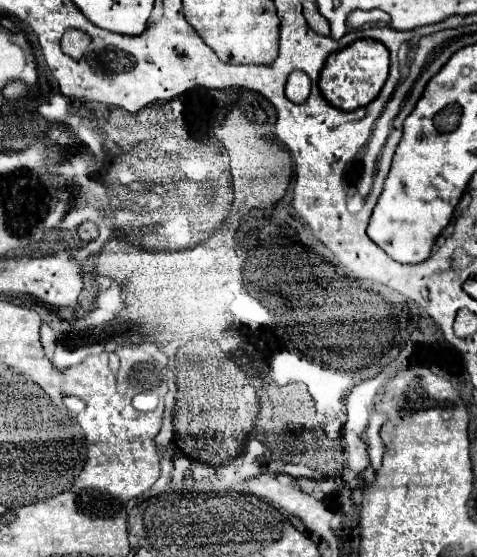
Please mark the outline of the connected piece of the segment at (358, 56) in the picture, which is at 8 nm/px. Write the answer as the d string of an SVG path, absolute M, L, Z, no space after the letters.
M358 39L352 45L332 53L326 59L326 65L320 73L318 87L324 99L332 107L342 109L342 111L356 111L376 99L376 95L386 83L388 67L390 67L390 51L384 43L374 41L374 39Z

